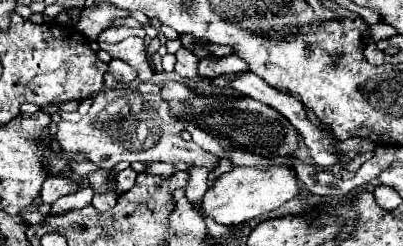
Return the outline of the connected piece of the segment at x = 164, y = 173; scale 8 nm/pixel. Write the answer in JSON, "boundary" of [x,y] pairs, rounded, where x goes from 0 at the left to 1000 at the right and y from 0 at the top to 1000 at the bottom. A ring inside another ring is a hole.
{"boundary":[[[362,663],[362,703],[387,711],[397,728],[417,728],[437,703],[437,679],[417,671],[417,663]]]}

